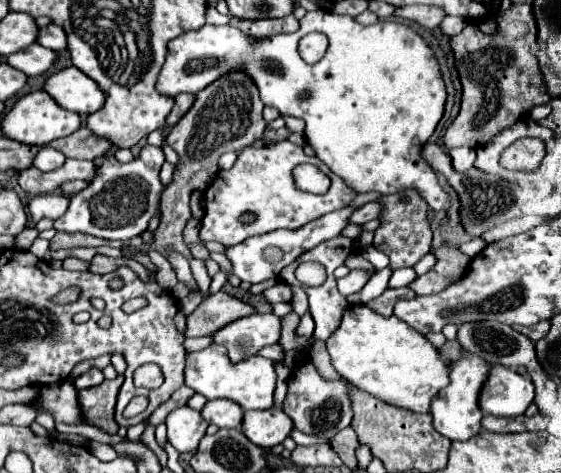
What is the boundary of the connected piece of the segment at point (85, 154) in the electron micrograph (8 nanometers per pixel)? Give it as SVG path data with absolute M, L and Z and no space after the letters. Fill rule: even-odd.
M79 127L73 135L51 141L51 145L57 151L63 151L63 155L68 158L91 161L103 157L111 149L111 143L107 143L107 139L99 139L91 135L91 131L87 131L85 127Z

